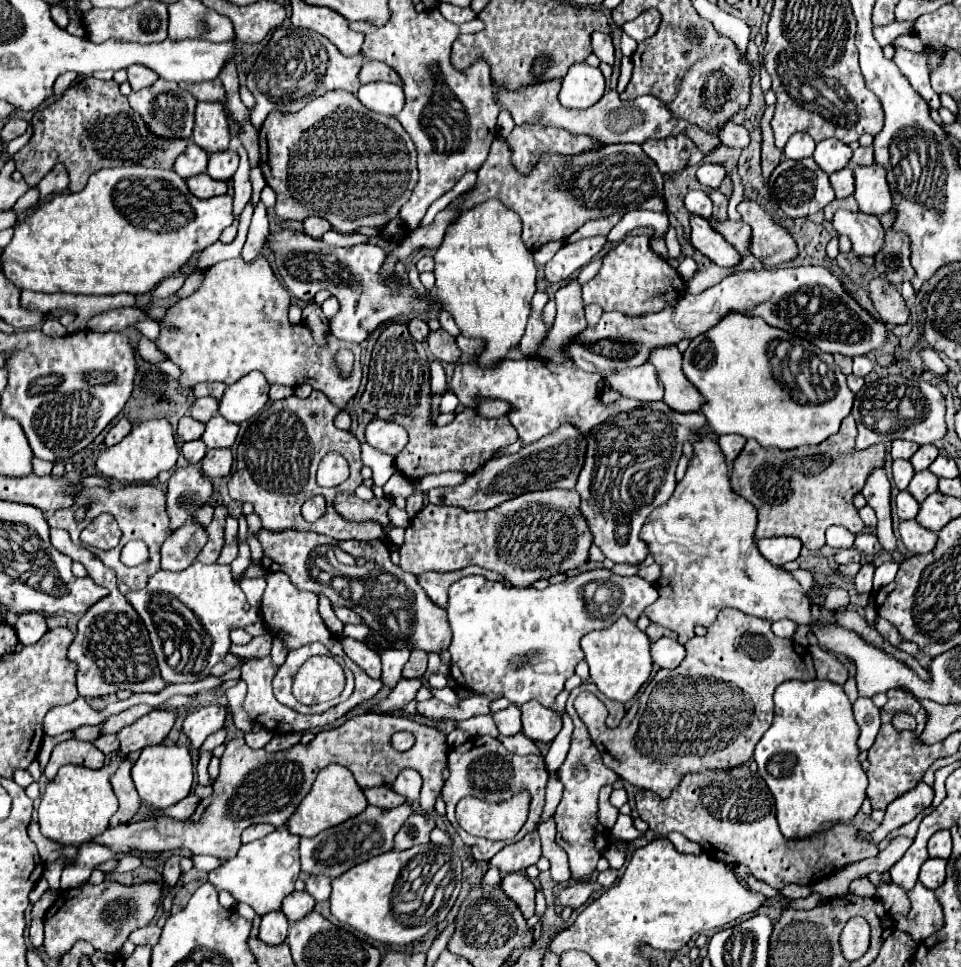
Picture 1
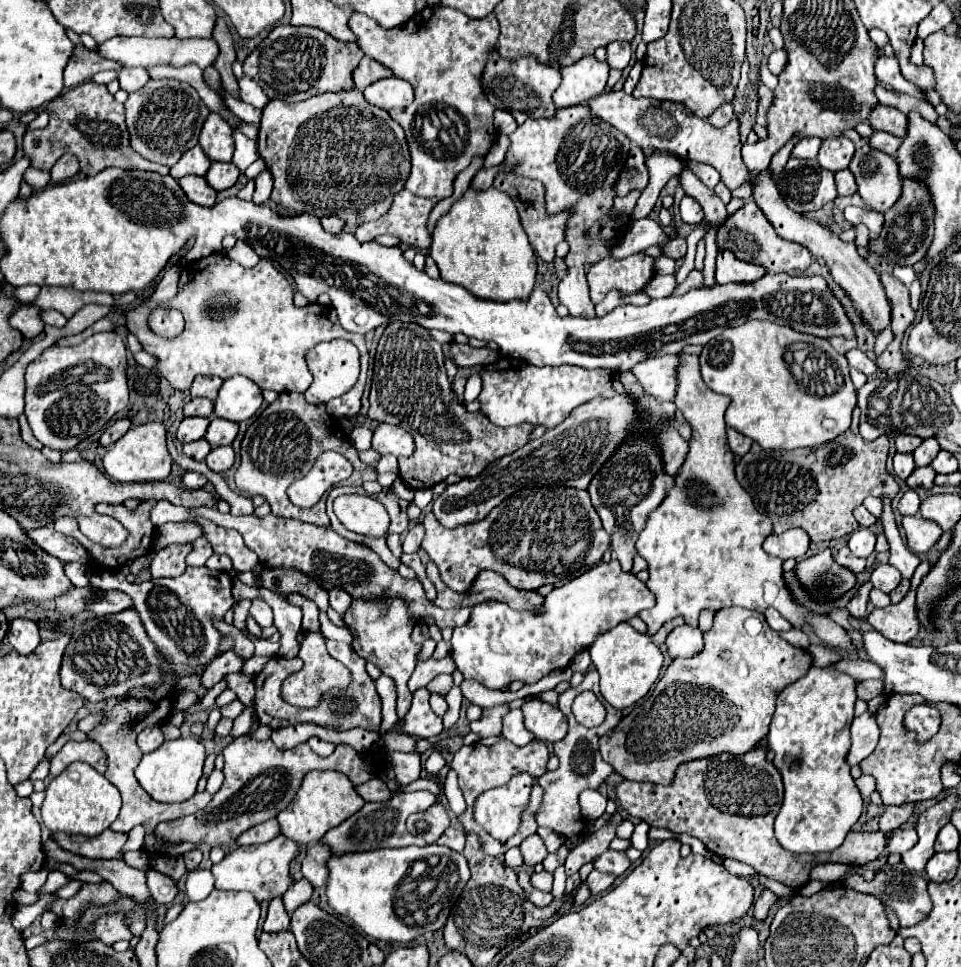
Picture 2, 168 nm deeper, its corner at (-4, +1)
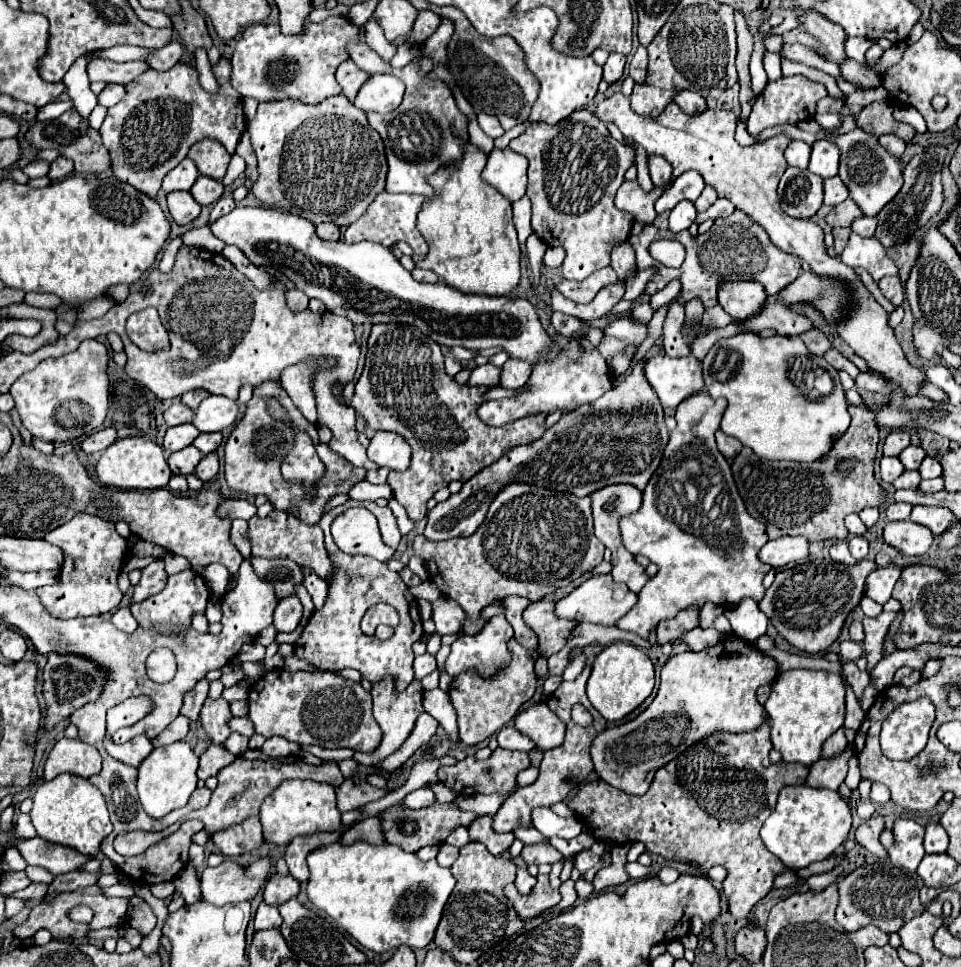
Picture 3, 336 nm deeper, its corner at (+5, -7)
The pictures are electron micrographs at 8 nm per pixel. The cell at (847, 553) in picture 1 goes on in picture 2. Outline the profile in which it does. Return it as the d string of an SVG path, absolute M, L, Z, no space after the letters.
M860 529L860 531L856 531L856 533L850 535L848 549L856 557L868 557L874 551L874 543L876 543L876 533L868 531L868 529Z

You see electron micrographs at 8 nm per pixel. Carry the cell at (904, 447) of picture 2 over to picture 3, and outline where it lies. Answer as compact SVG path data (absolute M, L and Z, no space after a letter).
M891 431L883 443L885 455L899 455L911 443L907 431Z

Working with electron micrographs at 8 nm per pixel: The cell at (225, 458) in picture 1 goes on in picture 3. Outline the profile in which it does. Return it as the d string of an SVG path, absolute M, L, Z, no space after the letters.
M209 453L209 455L205 455L205 457L201 459L201 463L197 465L195 475L197 475L203 483L207 483L207 481L211 481L211 479L217 475L217 471L219 471L217 453Z

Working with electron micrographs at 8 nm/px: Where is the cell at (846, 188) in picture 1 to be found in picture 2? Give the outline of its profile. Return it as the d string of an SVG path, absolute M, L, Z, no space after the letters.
M850 169L836 171L836 187L838 187L838 195L854 195L858 191Z

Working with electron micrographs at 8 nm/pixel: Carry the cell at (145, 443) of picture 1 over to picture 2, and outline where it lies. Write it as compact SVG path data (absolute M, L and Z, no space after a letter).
M152 421L132 427L122 439L114 443L112 449L108 449L108 453L102 457L102 465L104 471L120 483L150 483L166 479L172 469L172 455L168 453L166 445L166 427Z

